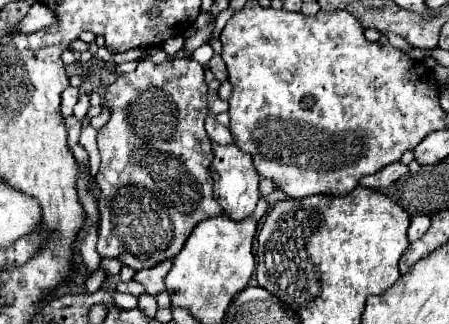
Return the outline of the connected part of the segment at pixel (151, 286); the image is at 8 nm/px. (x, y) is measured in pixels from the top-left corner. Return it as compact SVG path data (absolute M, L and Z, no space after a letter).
M164 260L162 264L158 264L158 266L154 266L154 268L136 272L134 280L140 282L140 284L146 288L148 294L156 296L156 294L160 294L160 292L166 290L166 288L164 288L164 276L168 274L170 266L172 266L172 260Z

